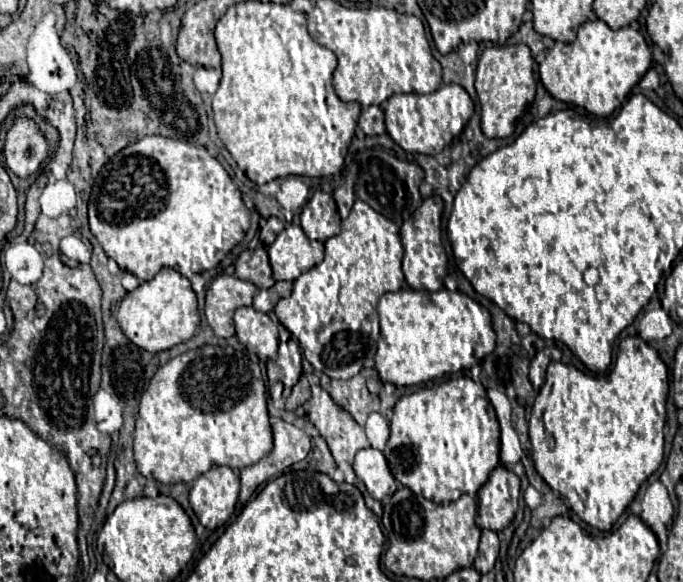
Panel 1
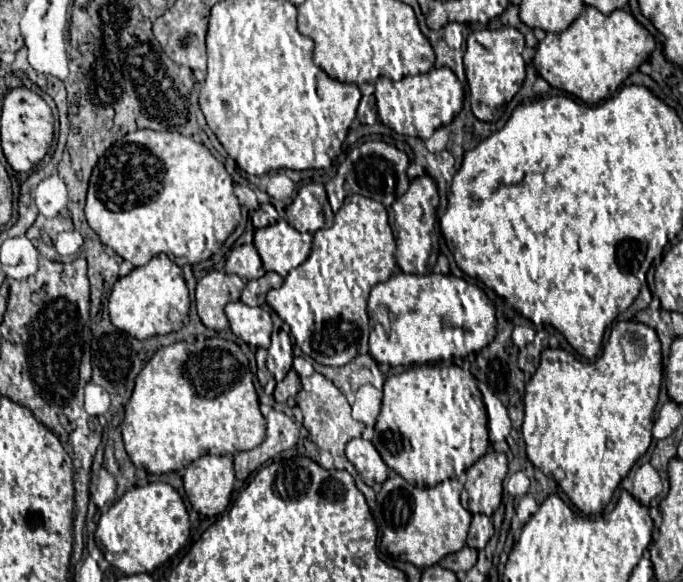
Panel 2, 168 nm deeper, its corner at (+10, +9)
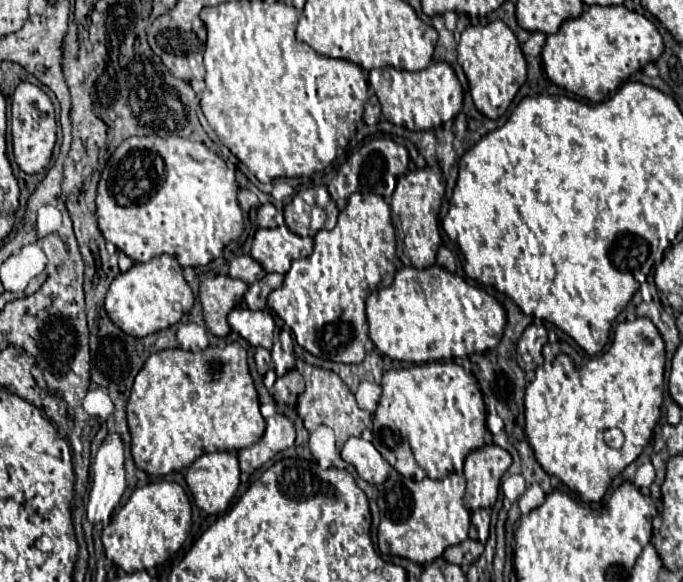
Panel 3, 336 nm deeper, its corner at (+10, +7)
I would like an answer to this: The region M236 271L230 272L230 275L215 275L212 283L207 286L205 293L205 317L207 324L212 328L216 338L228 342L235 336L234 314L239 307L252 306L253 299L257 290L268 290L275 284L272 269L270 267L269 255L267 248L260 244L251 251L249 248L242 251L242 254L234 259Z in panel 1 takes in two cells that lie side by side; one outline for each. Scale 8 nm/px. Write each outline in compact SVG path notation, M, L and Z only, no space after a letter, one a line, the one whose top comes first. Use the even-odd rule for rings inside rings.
M263 244L256 247L254 251L249 248L242 251L242 254L233 262L236 263L234 275L238 279L250 281L257 290L268 290L275 284L267 248Z
M234 273L215 275L205 293L205 317L216 338L228 342L235 336L234 314L239 307L252 306L257 288Z

